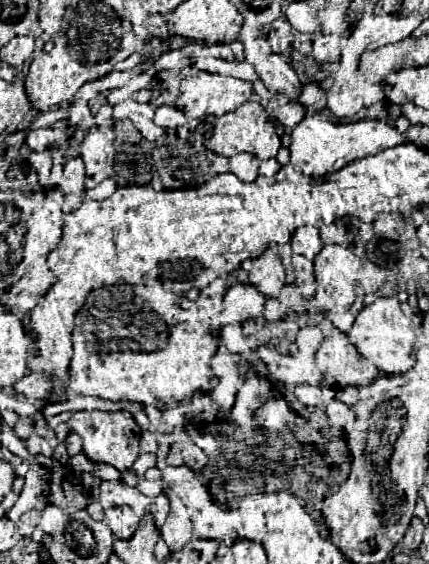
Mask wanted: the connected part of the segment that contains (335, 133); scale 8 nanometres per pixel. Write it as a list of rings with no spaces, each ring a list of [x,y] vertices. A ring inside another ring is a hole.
[[[305,117],[297,125],[291,127],[289,133],[289,165],[295,171],[301,171],[309,177],[325,175],[327,171],[339,169],[347,165],[353,159],[377,153],[385,147],[397,145],[401,141],[401,135],[395,131],[393,125],[383,121],[353,121],[353,123],[335,123],[331,119],[317,119],[317,117]]]

